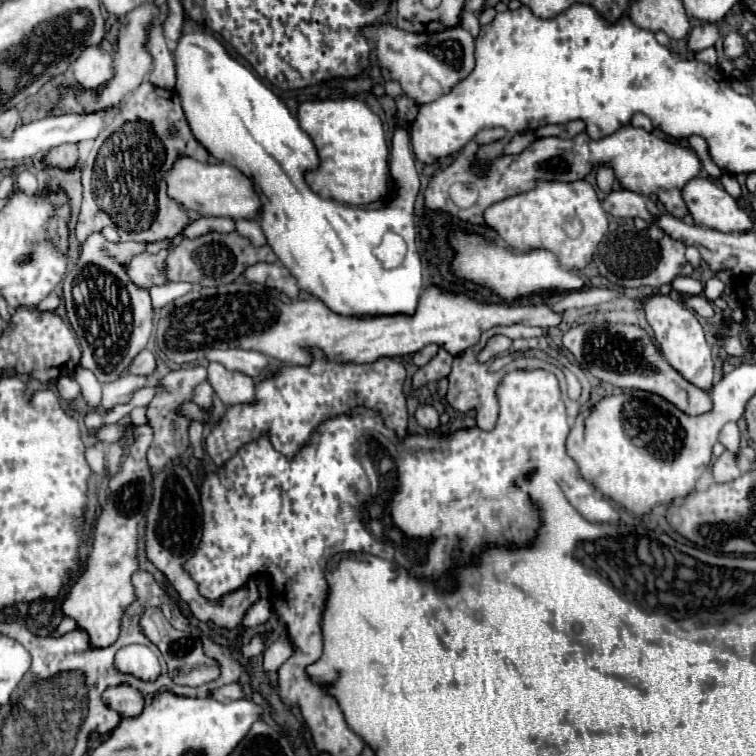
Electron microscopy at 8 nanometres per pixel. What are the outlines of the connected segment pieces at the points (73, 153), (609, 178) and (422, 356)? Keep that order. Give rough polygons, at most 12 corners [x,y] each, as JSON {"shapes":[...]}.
{"shapes":[[[75,144],[53,148],[45,158],[49,166],[73,168],[79,160]],[[609,166],[597,168],[597,186],[603,192],[613,188],[615,176]],[[437,344],[423,346],[413,354],[411,362],[425,366],[439,350]]]}

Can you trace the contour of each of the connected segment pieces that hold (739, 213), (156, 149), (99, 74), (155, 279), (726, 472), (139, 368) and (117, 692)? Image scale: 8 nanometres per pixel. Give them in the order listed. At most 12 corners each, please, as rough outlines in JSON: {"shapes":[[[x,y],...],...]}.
{"shapes":[[[705,176],[683,188],[695,224],[753,230],[753,218]],[[143,82],[83,166],[77,240],[181,236],[163,174],[209,152],[179,94]],[[85,48],[73,74],[85,90],[113,80],[113,58]],[[167,250],[139,254],[129,264],[137,286],[163,284]],[[725,450],[711,466],[715,482],[735,480],[735,454]],[[143,350],[129,366],[131,374],[153,374],[157,358]],[[131,686],[107,688],[103,702],[123,718],[141,714],[143,696]]]}

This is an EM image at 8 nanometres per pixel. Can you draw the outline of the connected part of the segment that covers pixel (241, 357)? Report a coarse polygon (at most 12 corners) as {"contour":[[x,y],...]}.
{"contour":[[207,350],[205,358],[229,370],[259,376],[267,356],[255,350]]}

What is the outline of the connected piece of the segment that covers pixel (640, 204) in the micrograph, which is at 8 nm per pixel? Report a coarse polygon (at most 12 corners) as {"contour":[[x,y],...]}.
{"contour":[[611,190],[601,200],[617,218],[649,222],[645,198],[631,190]]}

